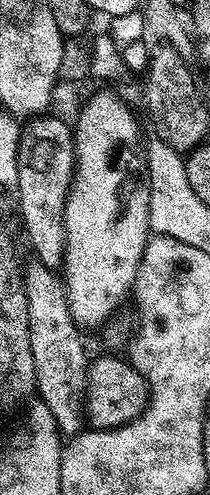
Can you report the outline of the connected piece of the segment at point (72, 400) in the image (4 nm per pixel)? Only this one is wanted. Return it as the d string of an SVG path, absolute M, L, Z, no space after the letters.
M32 263L23 268L23 285L29 314L29 346L33 350L37 394L42 403L49 406L60 433L75 434L85 424L89 355L83 345L84 333L71 316L67 286L62 275L45 264Z

